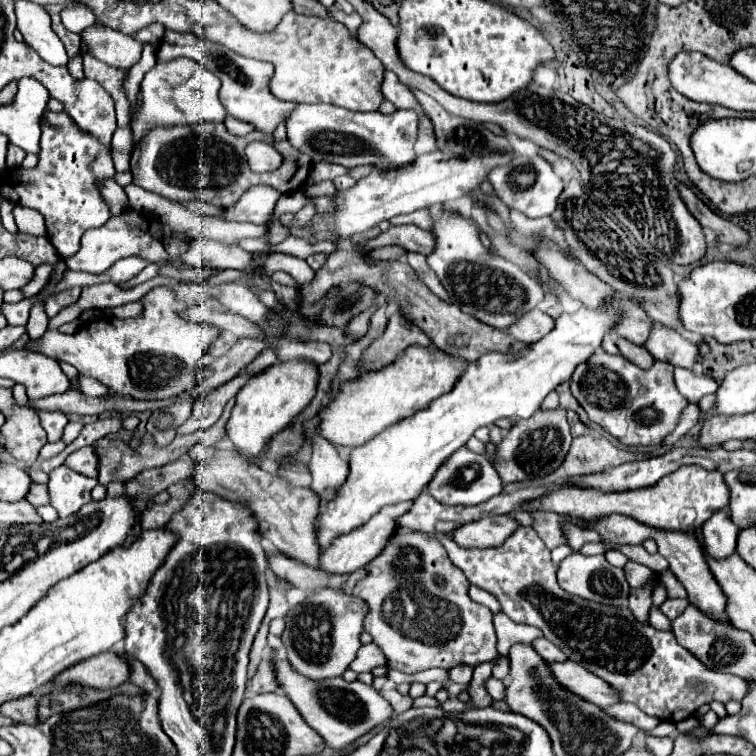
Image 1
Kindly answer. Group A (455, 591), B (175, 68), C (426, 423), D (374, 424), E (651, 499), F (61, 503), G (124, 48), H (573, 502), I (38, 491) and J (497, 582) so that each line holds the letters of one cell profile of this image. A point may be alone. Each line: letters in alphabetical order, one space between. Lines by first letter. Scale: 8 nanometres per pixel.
A
B
C
D
E H
F
G
I
J

